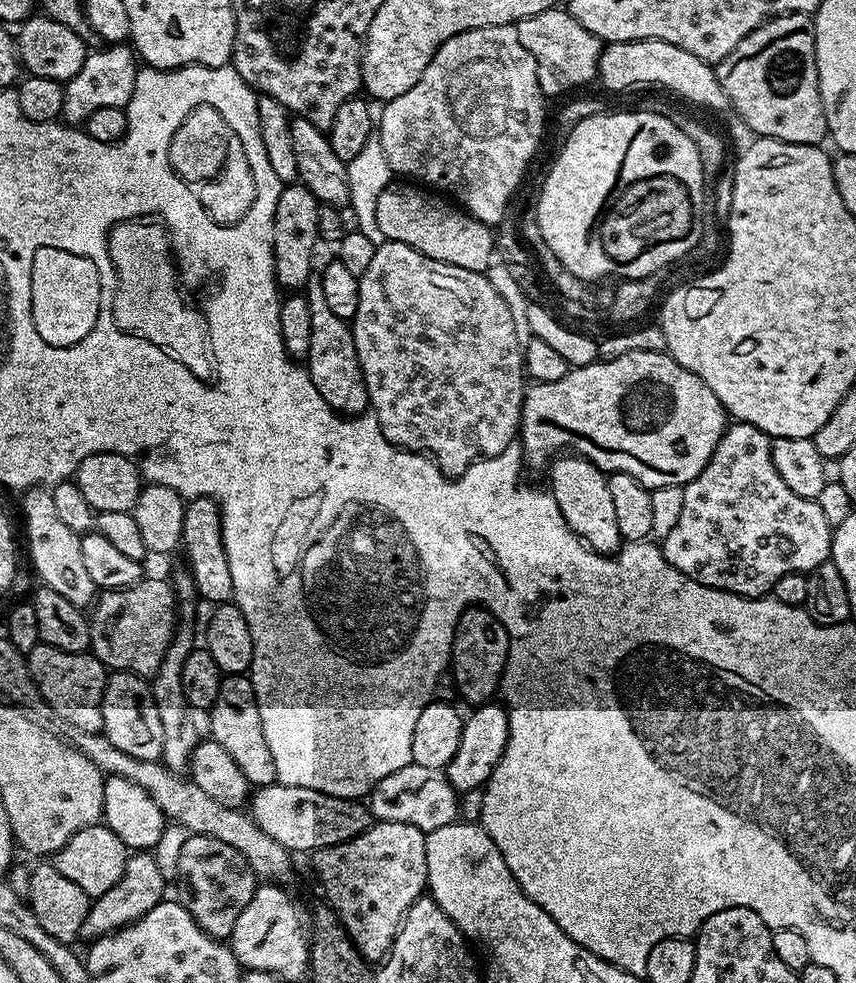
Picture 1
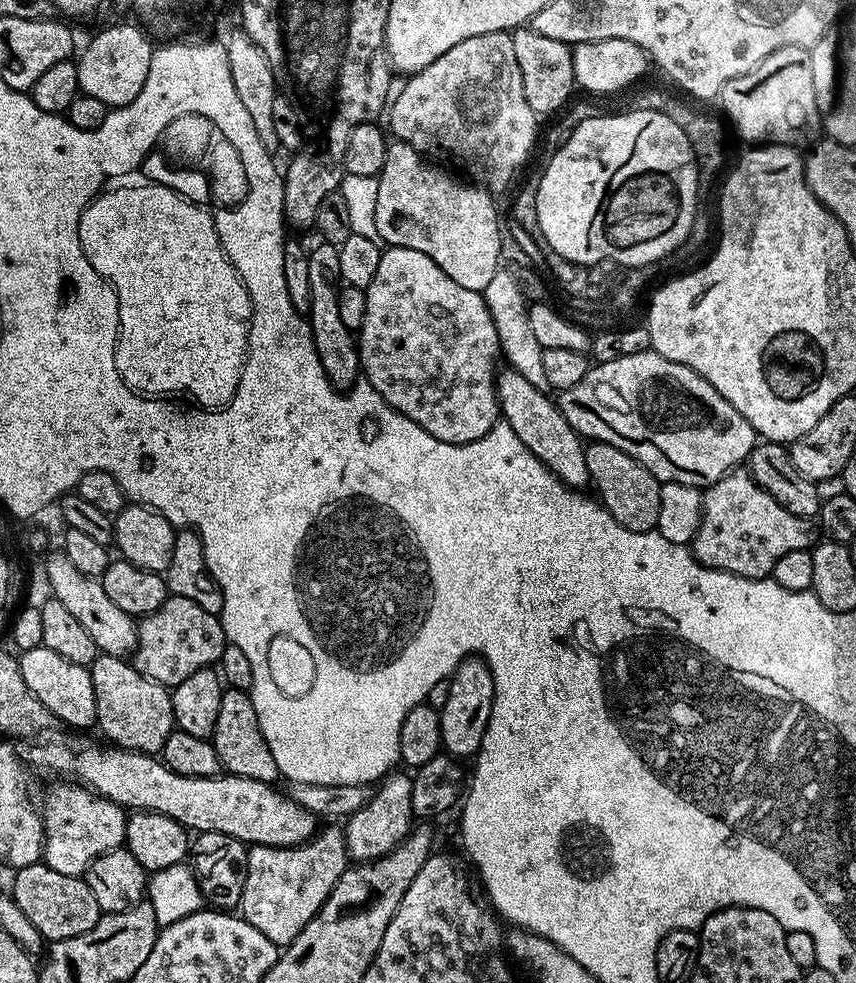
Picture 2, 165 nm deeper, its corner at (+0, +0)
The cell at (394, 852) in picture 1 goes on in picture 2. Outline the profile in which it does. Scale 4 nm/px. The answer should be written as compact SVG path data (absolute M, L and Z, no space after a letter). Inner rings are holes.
M393 770L379 781L378 787L373 791L367 802L350 817L347 817L344 829L344 844L348 848L348 855L353 861L367 862L378 860L394 851L403 844L414 824L412 814L412 776L407 771Z

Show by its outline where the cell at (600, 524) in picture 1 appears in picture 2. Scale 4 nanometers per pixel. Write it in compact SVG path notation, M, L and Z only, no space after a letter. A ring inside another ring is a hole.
M505 367L496 374L496 397L500 403L503 423L508 424L510 430L518 434L518 438L522 438L522 446L530 449L569 488L584 490L589 487L585 441L580 433L572 429L570 422L566 422L557 401L553 397L551 400L548 392L538 390L538 386L526 382L522 374L518 374L513 368Z

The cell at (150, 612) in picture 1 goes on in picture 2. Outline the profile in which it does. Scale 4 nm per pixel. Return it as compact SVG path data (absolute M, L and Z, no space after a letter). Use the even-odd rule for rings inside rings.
M169 595L168 601L149 616L139 621L136 630L136 650L130 657L130 662L146 678L165 686L175 686L186 682L190 674L198 674L198 670L212 668L219 661L226 647L224 631L220 625L219 616L206 614L198 602L190 602L190 598Z

